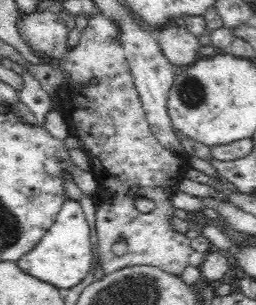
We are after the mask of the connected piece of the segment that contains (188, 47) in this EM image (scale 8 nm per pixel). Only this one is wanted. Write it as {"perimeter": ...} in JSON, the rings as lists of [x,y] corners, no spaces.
{"perimeter":[[[176,24],[159,31],[162,54],[170,64],[176,67],[188,66],[196,61],[198,48],[201,46],[198,37],[186,27]]]}

